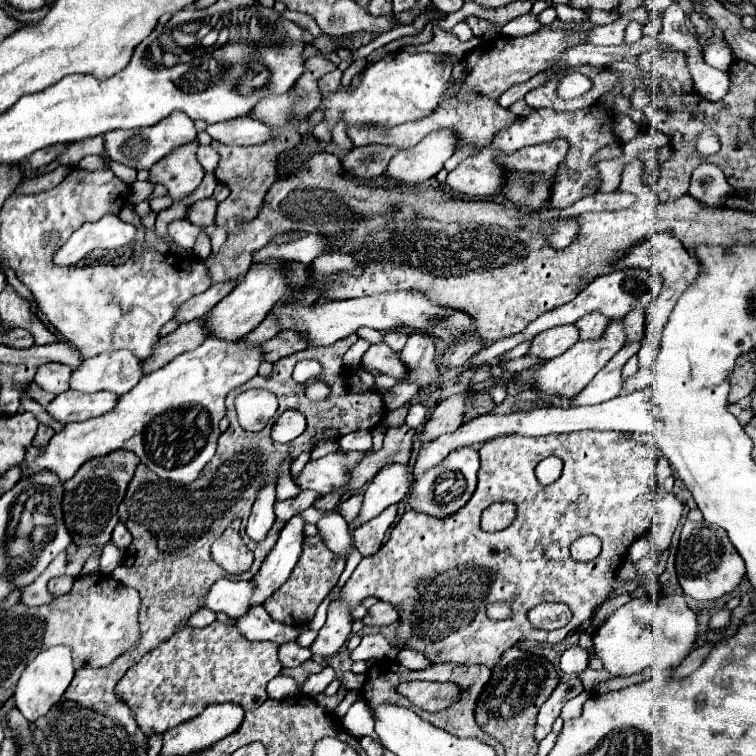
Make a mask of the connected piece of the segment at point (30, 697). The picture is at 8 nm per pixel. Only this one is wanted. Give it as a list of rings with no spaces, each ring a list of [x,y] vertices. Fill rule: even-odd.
[[[52,647],[52,649],[42,651],[32,663],[28,663],[28,667],[22,671],[22,675],[18,679],[18,685],[16,685],[16,691],[14,691],[16,709],[30,723],[34,723],[38,717],[46,715],[52,705],[56,705],[60,701],[60,697],[64,695],[64,691],[72,683],[72,677],[74,677],[72,649],[68,649],[68,647]]]

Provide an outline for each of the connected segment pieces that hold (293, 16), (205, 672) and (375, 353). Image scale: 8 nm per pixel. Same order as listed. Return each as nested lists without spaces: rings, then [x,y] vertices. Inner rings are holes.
[[[286,9],[281,13],[281,15],[285,19],[293,21],[301,27],[308,29],[308,31],[315,37],[326,35],[320,30],[315,20],[308,14]]]
[[[214,621],[204,629],[176,629],[168,641],[148,651],[128,669],[116,693],[128,703],[146,735],[152,731],[164,733],[194,719],[202,709],[214,703],[240,703],[246,711],[262,705],[268,699],[266,685],[280,669],[278,645],[274,641],[248,641],[236,625]]]
[[[386,343],[372,345],[362,357],[362,365],[370,367],[370,369],[378,369],[380,373],[390,375],[394,379],[402,379],[408,375],[408,369],[404,369],[400,355],[392,353],[392,349]]]

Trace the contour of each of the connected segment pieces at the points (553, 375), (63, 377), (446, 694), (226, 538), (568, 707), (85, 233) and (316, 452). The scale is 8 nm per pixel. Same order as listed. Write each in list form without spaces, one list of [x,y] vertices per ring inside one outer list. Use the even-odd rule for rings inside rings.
[[[612,321],[608,327],[608,333],[602,339],[596,341],[578,341],[574,347],[570,347],[566,353],[560,357],[554,357],[540,365],[532,377],[532,385],[544,393],[556,395],[556,397],[574,397],[578,395],[590,381],[592,377],[612,359],[612,355],[624,345],[624,325],[622,321]]]
[[[48,363],[48,365],[42,365],[36,373],[36,383],[48,391],[48,393],[62,393],[68,389],[68,379],[70,379],[70,373],[72,369],[68,369],[66,365],[62,363]]]
[[[410,681],[396,689],[402,697],[408,697],[418,709],[436,713],[450,707],[458,697],[460,689],[454,683]]]
[[[240,519],[232,521],[222,537],[214,541],[212,559],[230,575],[244,573],[250,568],[254,557],[240,537]]]
[[[584,690],[580,695],[568,701],[561,711],[560,716],[562,719],[567,721],[580,716],[583,704],[588,700],[588,698],[590,698],[590,696],[591,692]]]
[[[104,215],[94,223],[84,223],[72,233],[68,243],[56,253],[58,265],[76,265],[94,249],[116,249],[136,237],[136,227],[124,223],[118,215]]]
[[[323,441],[320,442],[312,451],[311,451],[311,457],[312,459],[318,459],[321,458],[329,453],[333,453],[337,450],[339,450],[339,444],[335,441]]]

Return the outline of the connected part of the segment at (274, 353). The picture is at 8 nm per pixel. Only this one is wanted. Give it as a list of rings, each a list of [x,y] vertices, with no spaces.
[[[280,331],[276,337],[264,341],[260,345],[260,349],[264,353],[264,359],[274,363],[274,361],[278,361],[278,359],[282,359],[286,355],[292,355],[292,353],[298,353],[298,351],[306,349],[306,345],[308,343],[304,341],[304,337],[300,333],[296,333],[296,331],[292,331],[292,333],[290,331]]]

